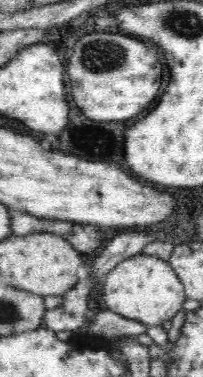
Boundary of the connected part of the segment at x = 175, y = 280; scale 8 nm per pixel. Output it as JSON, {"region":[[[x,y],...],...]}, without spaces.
{"region":[[[141,254],[123,260],[110,270],[101,292],[107,309],[148,327],[171,320],[187,299],[183,283],[167,261]]]}

